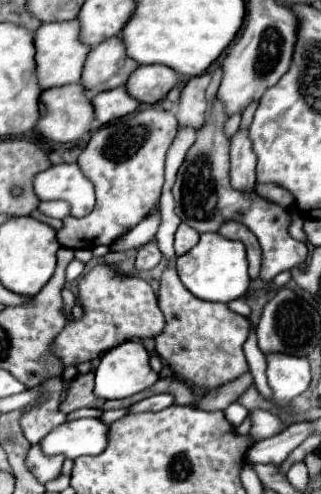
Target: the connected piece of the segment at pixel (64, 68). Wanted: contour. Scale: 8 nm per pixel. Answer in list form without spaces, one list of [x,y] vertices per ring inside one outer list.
[[[78,20],[42,24],[34,32],[34,48],[36,48],[36,54],[34,54],[36,76],[38,76],[38,84],[42,90],[80,82],[82,66],[84,66],[84,60],[86,60],[86,54],[90,48],[86,48],[82,42],[78,42]]]

